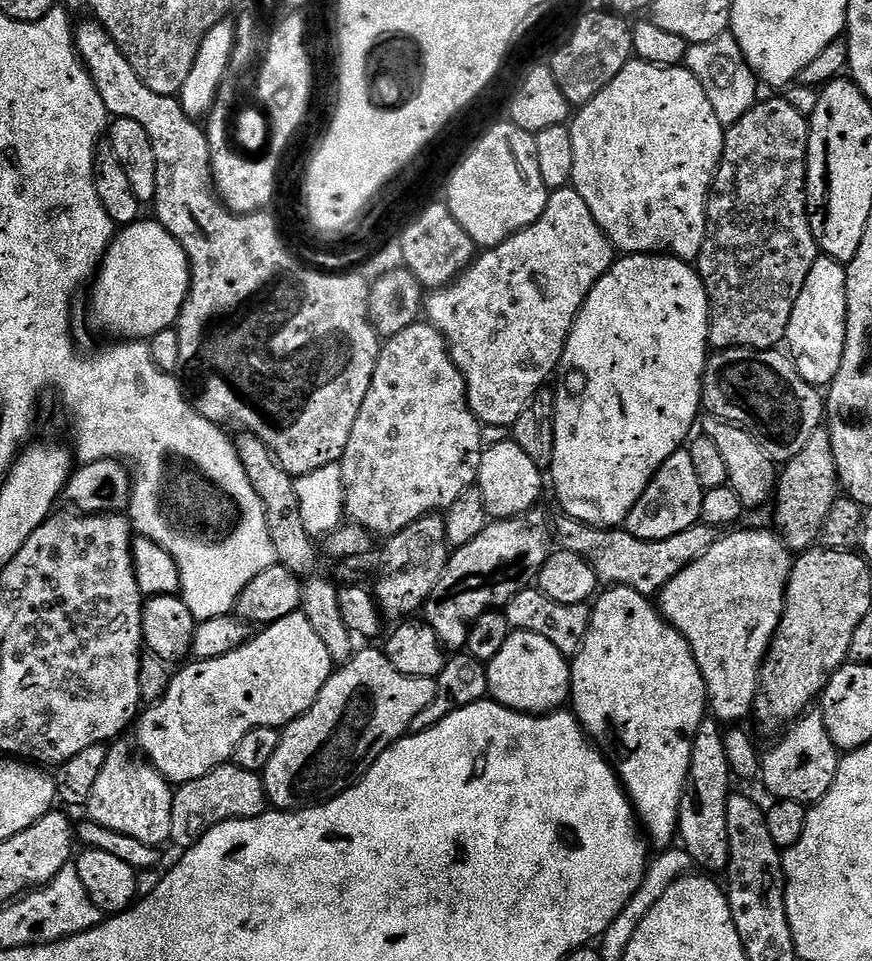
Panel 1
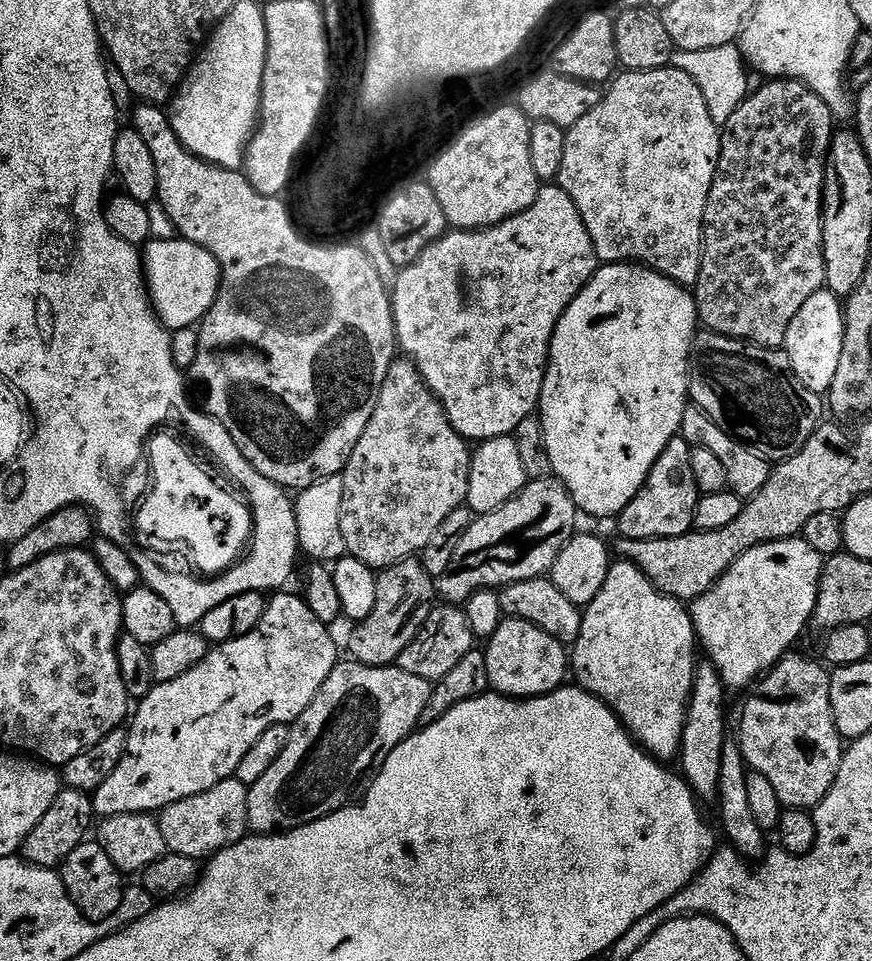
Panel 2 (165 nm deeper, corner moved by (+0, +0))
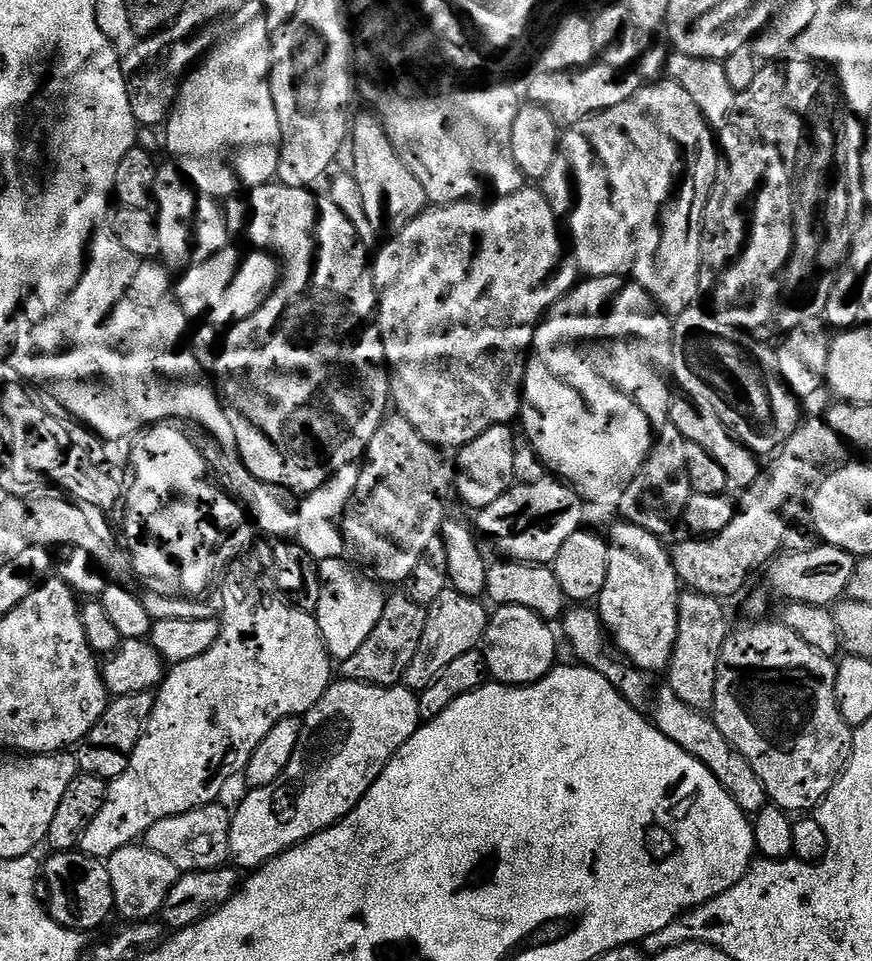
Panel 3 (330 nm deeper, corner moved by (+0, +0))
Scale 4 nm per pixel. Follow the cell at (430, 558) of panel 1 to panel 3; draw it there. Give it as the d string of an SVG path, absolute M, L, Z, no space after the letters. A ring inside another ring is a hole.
M396 590L387 597L382 610L382 618L378 618L378 626L362 642L358 654L339 661L338 672L343 679L354 682L377 684L383 688L399 685L403 681L410 662L414 662L414 654L418 650L418 642L422 642L422 630L426 630L428 609L425 605L414 602L407 591Z

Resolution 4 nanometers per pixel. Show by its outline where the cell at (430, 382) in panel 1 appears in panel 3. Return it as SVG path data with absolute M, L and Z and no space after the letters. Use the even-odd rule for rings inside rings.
M399 414L389 415L379 426L378 434L370 438L368 451L362 457L362 467L358 474L358 486L344 511L344 551L351 563L371 574L381 585L400 586L414 574L418 558L426 551L426 546L435 536L439 536L446 513L444 503L450 496L450 472L444 469L441 449L426 442L410 422Z

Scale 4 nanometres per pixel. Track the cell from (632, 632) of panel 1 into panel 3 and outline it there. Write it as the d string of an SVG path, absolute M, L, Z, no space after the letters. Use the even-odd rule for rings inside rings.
M619 523L614 525L612 533L607 533L606 536L610 570L606 570L606 586L602 586L598 597L600 621L604 623L604 630L617 653L629 664L649 674L663 673L674 654L674 642L678 638L678 602L682 585L676 577L669 549L661 537L650 534L650 530L642 530L642 526Z

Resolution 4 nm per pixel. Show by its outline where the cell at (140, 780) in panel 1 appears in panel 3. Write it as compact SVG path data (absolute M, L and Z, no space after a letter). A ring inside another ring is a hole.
M140 842L130 843L122 850L114 850L114 854L107 857L106 863L110 886L114 886L115 911L121 912L128 922L148 922L159 917L164 911L167 895L174 890L182 875L174 862L162 858L162 854L154 854L154 850Z

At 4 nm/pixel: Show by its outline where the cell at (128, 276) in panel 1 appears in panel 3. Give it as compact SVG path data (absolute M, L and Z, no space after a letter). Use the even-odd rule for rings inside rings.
M227 246L204 262L191 265L179 273L180 280L178 276L174 284L176 297L189 321L231 326L242 318L250 318L250 314L254 314L254 310L262 306L268 293L275 290L280 283L280 266L277 257L263 250L252 250L249 253L249 256L243 256L234 246Z

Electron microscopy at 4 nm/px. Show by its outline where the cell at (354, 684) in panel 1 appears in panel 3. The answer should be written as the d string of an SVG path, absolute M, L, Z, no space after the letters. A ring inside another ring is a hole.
M343 678L329 684L326 694L322 694L316 705L304 713L294 758L290 758L290 766L286 766L278 782L251 789L247 793L249 796L237 806L236 812L234 808L231 813L228 851L231 863L240 870L261 868L278 854L290 850L295 844L301 844L314 834L346 818L346 814L350 814L354 806L362 802L366 790L374 786L374 782L386 770L394 754L398 754L398 750L406 746L408 739L419 730L421 723L419 695L408 688L383 688L377 684L354 682Z

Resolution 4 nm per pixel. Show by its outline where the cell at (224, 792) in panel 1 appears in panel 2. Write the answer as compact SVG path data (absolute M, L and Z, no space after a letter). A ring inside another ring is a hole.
M235 778L218 782L218 786L210 786L202 794L194 794L190 798L182 798L182 802L174 802L161 808L158 813L162 838L166 838L168 852L182 854L197 862L209 858L237 844L249 835L248 827L248 790L249 785L238 782Z

